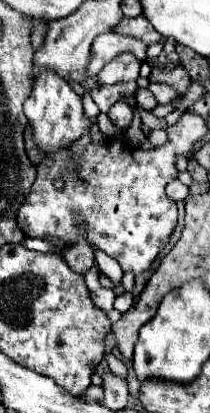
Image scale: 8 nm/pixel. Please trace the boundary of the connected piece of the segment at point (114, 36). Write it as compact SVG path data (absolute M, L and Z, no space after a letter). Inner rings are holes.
M107 32L95 38L93 46L91 46L91 60L87 66L87 74L85 74L85 88L91 94L93 90L101 88L99 84L99 70L103 70L103 66L113 60L117 54L121 52L133 52L139 60L145 60L145 44L139 40L133 40L129 36L121 36L117 32Z

